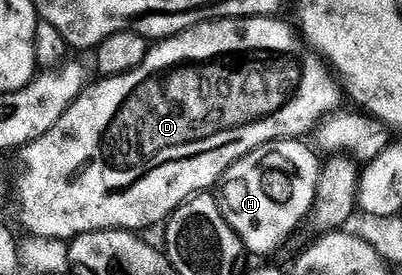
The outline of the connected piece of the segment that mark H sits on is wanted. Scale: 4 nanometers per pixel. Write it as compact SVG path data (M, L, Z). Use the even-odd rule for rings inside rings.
M279 138L277 142L269 142L256 148L252 153L245 154L238 162L232 163L223 174L220 183L222 217L238 233L238 239L246 245L251 255L253 253L274 254L297 232L302 218L294 214L294 198L302 194L303 208L306 212L313 211L318 201L318 181L322 175L323 163L318 162L319 155L309 145L307 146L302 143L302 140Z

